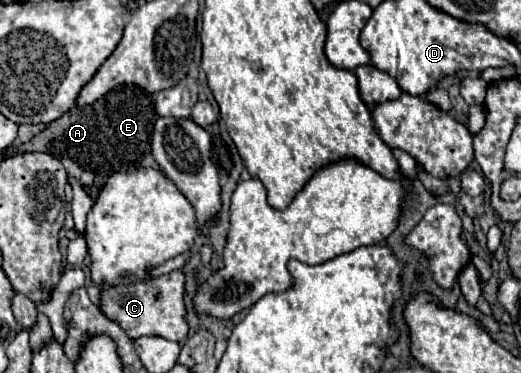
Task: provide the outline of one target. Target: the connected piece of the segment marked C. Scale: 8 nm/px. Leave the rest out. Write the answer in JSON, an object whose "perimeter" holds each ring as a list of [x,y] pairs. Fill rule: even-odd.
{"perimeter":[[[171,271],[167,275],[153,277],[139,285],[121,285],[115,289],[103,287],[101,311],[111,321],[119,323],[131,339],[139,339],[145,335],[159,335],[169,341],[183,341],[189,333],[187,311],[185,311],[185,301],[183,301],[185,279],[187,279],[187,275],[183,271]],[[155,293],[159,295],[157,299],[155,299]]]}

